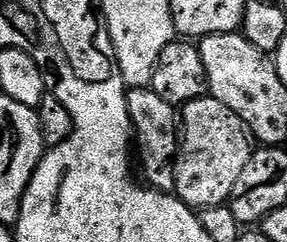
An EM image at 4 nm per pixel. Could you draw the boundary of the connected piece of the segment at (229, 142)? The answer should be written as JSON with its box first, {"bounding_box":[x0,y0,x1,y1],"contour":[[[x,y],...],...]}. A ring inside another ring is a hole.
{"bounding_box":[174,94,249,210],"contour":[[[205,94],[183,105],[178,112],[178,147],[174,161],[176,191],[180,201],[193,210],[225,203],[238,182],[238,174],[248,165],[249,133],[240,119],[222,102]]]}

